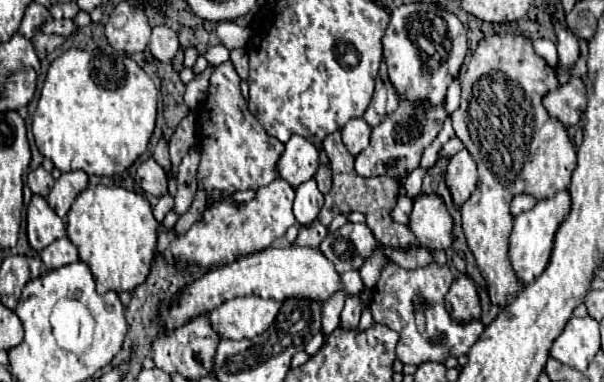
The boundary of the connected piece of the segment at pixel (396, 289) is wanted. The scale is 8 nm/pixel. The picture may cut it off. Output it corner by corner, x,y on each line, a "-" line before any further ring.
388,263
372,289
372,319
374,323
382,323
400,335
396,345
396,357
402,363
422,365
426,361
444,363
448,357
460,357
468,353
468,349
478,341
484,331
484,323
480,319
474,321
474,327
464,327
454,321
450,311
446,309
444,297
452,285
452,271
448,265
440,267
430,263
426,267
418,267
414,271
402,269
396,263

